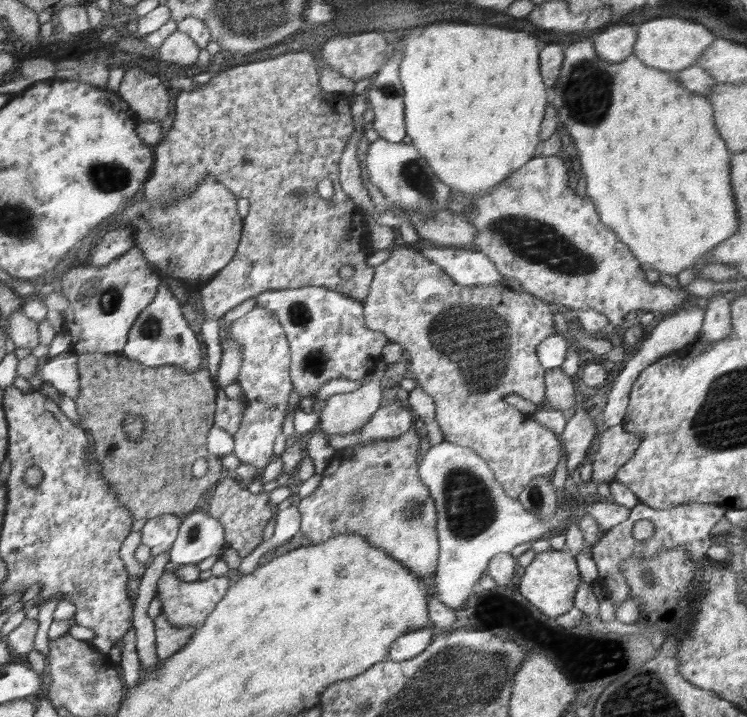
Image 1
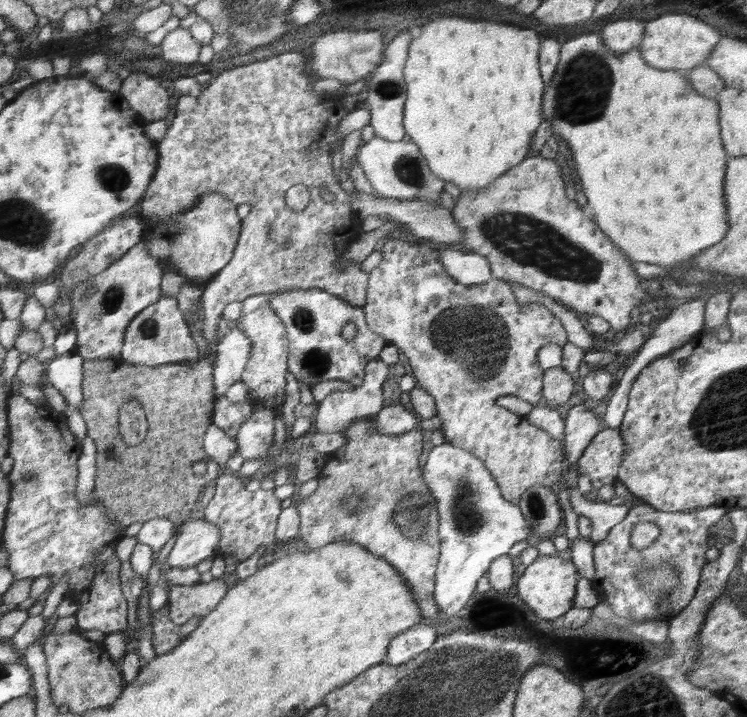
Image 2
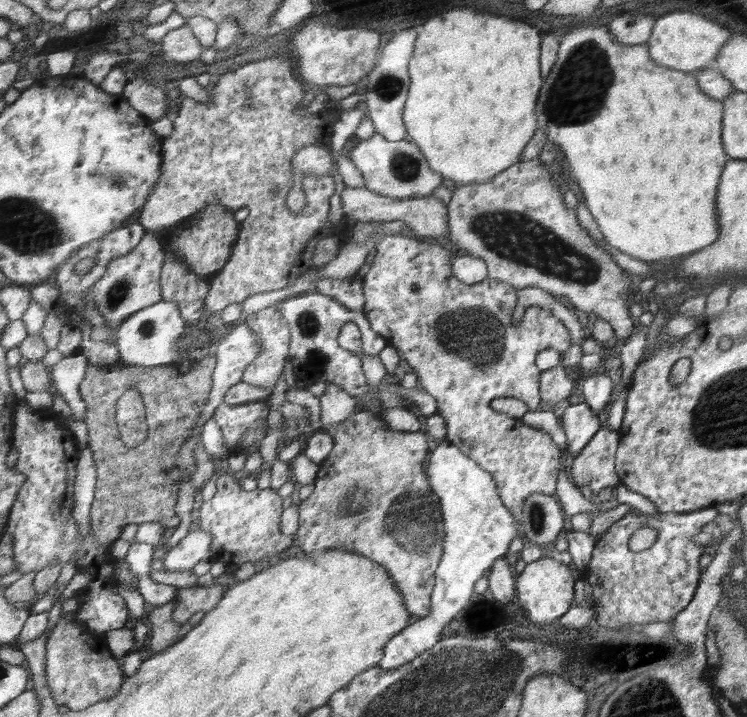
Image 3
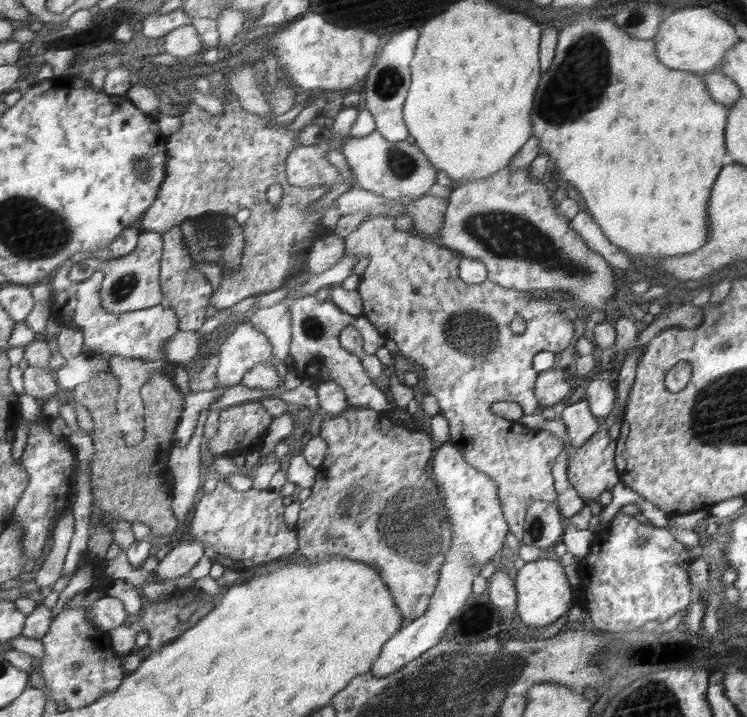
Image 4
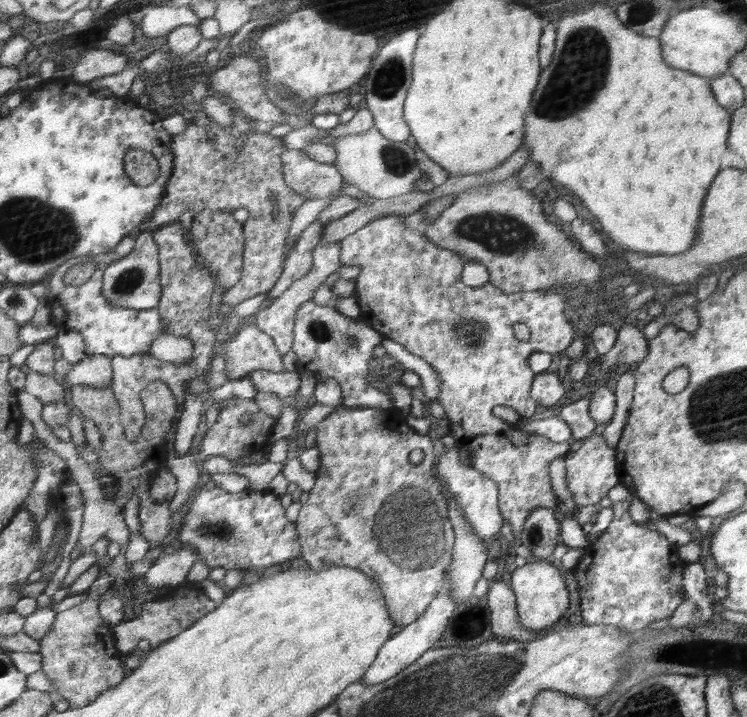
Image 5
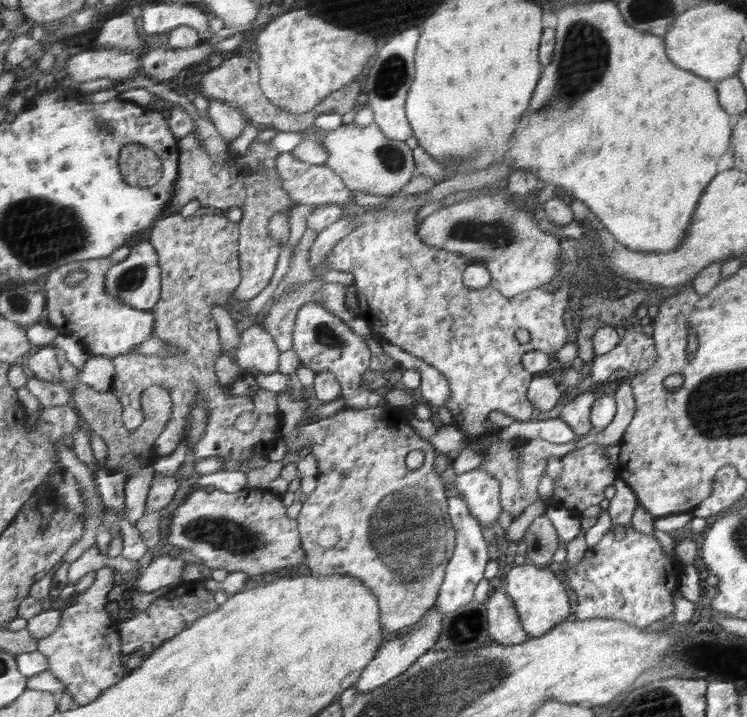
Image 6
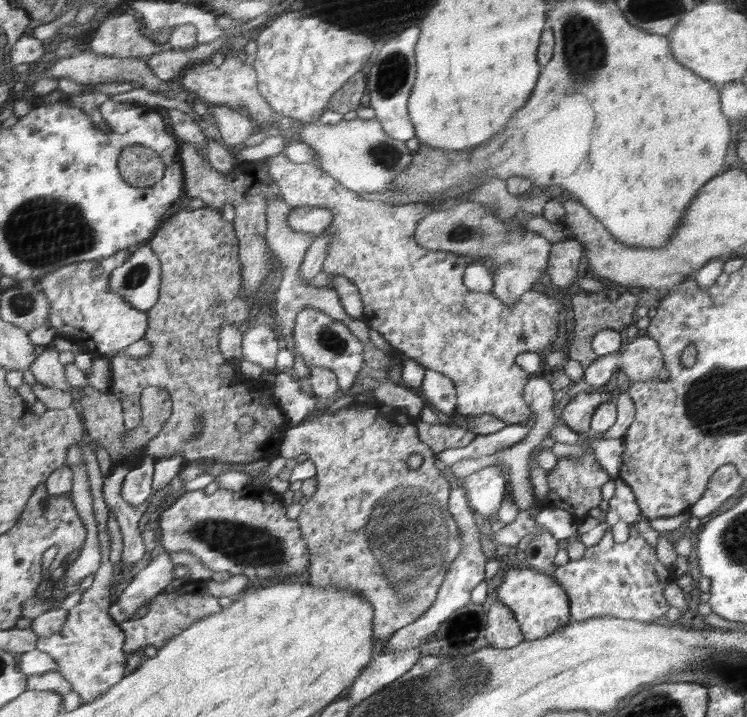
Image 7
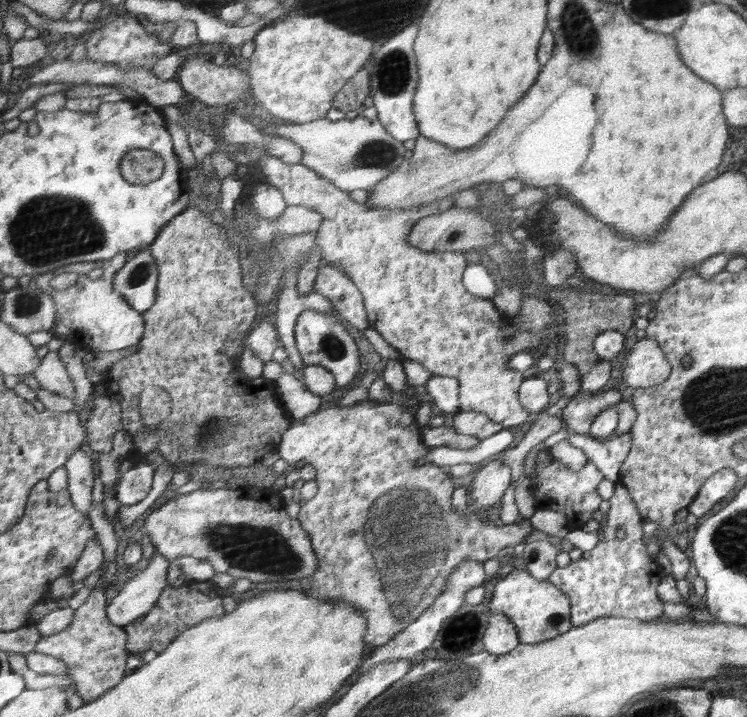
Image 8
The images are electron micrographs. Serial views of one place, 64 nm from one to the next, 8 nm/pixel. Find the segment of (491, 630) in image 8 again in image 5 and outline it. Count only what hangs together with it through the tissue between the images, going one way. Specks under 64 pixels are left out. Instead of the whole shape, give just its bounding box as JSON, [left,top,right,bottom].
[487,577,534,642]

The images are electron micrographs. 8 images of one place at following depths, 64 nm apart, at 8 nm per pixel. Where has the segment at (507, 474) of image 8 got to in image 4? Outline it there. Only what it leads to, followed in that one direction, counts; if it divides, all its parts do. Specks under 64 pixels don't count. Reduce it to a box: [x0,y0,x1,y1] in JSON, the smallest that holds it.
[370,442,510,678]

